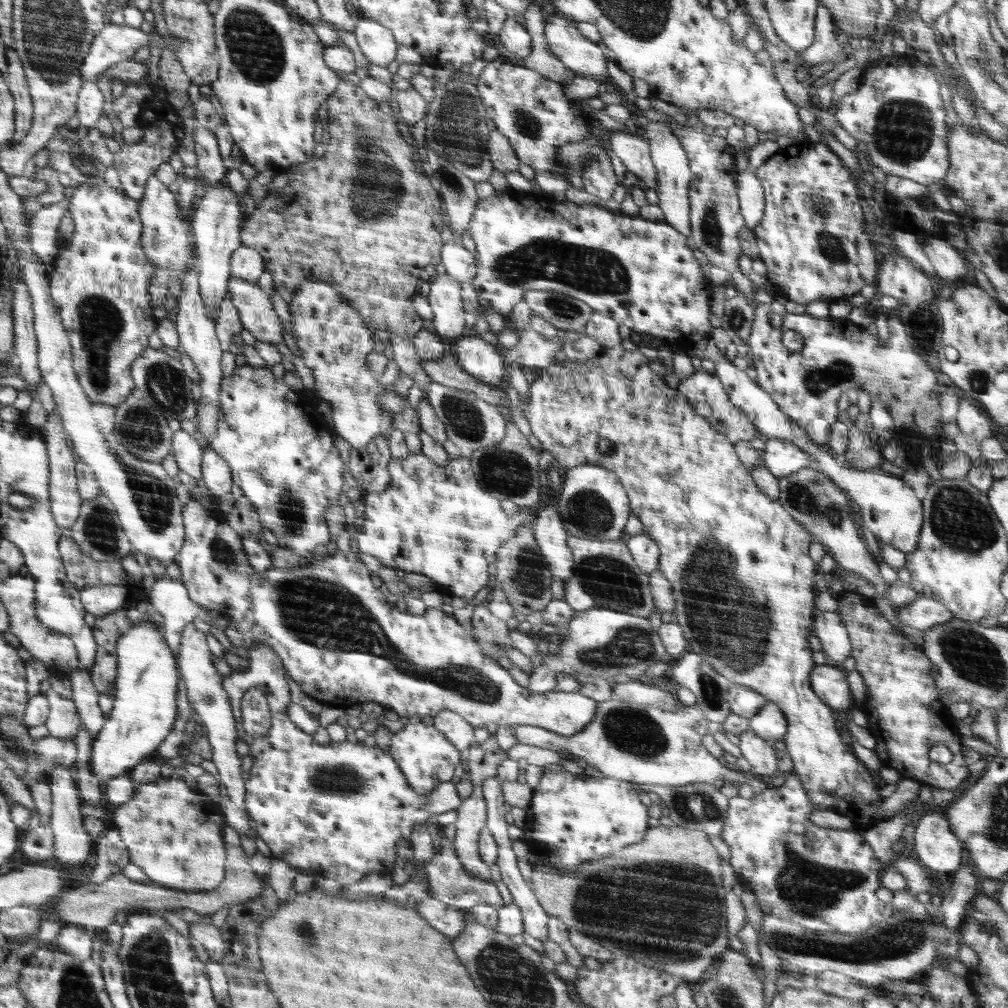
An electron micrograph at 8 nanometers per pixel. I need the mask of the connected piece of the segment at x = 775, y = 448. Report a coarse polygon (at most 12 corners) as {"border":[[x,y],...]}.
{"border":[[768,438],[763,465],[782,478],[816,460],[794,443]]}

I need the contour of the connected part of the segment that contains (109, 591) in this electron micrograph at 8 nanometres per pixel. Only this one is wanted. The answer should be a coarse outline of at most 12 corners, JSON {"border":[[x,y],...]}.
{"border":[[102,585],[82,589],[94,617],[123,610],[130,589]]}

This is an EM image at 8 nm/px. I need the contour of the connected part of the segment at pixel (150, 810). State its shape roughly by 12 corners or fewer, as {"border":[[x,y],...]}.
{"border":[[176,774],[111,808],[150,882],[225,879],[225,816]]}

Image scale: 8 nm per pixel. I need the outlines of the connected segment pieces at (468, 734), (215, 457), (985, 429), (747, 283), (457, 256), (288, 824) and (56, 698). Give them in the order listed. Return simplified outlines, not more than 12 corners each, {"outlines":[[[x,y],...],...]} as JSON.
{"outlines":[[[440,712],[433,725],[460,753],[474,744],[473,727],[458,714]],[[210,445],[201,479],[211,494],[231,492],[231,467]],[[966,397],[955,420],[979,443],[994,436],[992,418]],[[698,127],[673,128],[693,174],[689,240],[751,304],[737,151]],[[459,240],[446,242],[441,263],[458,283],[476,277],[475,256]],[[258,642],[223,676],[239,715],[267,696],[245,809],[272,857],[356,884],[462,806],[417,793],[389,752],[320,744]],[[52,687],[44,723],[49,736],[74,742],[81,726],[74,702]]]}

